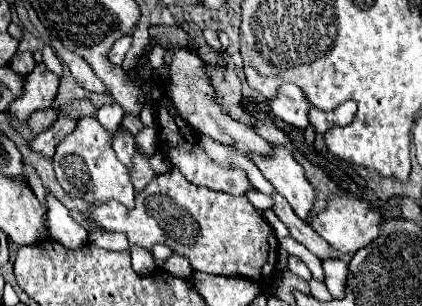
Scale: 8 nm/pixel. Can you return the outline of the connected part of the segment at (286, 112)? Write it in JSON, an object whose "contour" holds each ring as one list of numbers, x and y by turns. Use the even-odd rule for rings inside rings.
{"contour":[[281,85,273,99,269,99,269,111,283,119,285,123,295,125,297,129,305,129,309,123,311,103,307,95,297,85]]}

